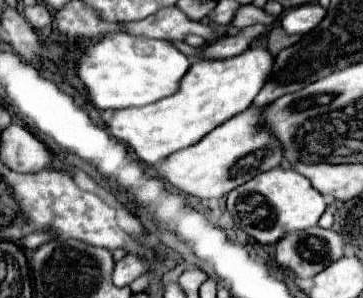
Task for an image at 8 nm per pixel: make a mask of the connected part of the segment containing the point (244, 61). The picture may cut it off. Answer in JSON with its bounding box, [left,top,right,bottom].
[107,47,275,165]

